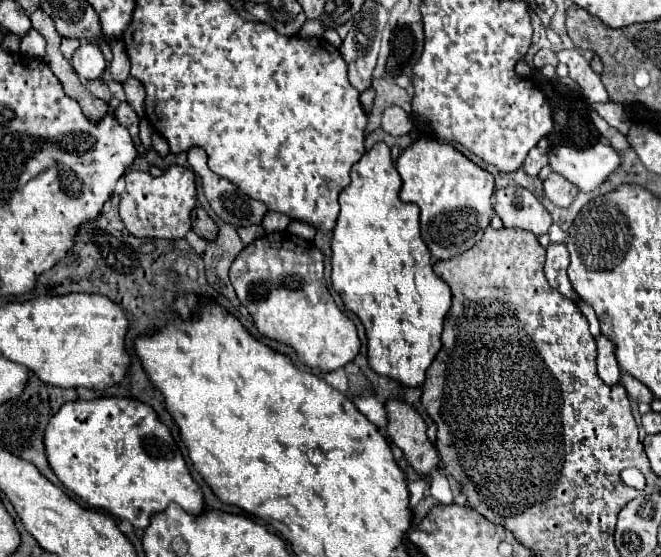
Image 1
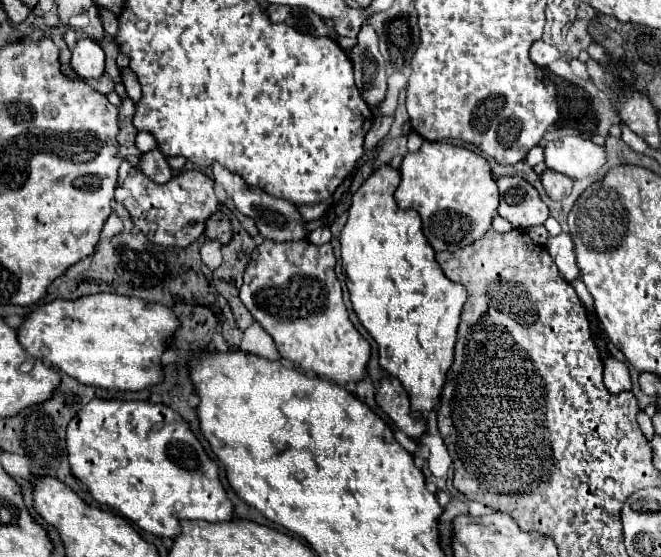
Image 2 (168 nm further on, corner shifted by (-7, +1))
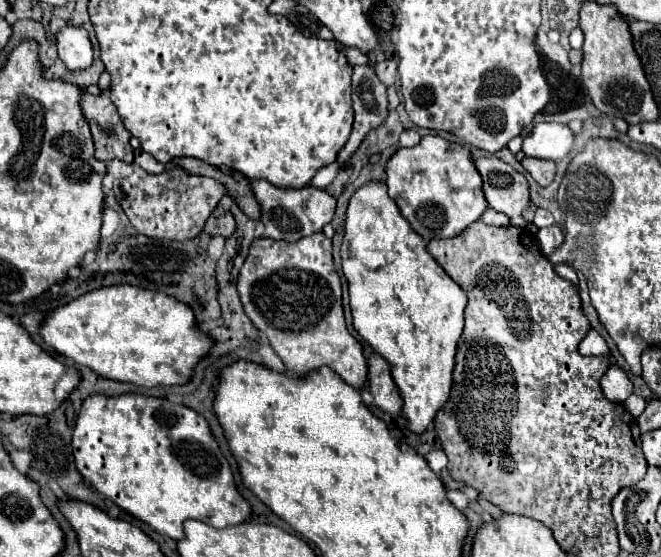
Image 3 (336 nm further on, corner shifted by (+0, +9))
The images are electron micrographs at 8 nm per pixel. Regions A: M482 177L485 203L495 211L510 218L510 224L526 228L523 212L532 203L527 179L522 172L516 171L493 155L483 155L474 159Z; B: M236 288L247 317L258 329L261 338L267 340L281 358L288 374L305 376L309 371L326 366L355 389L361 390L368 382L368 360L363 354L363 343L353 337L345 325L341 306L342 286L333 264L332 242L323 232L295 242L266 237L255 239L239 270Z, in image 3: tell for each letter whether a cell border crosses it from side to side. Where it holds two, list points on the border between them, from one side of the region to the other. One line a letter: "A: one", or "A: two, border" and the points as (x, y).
A: one
B: one

